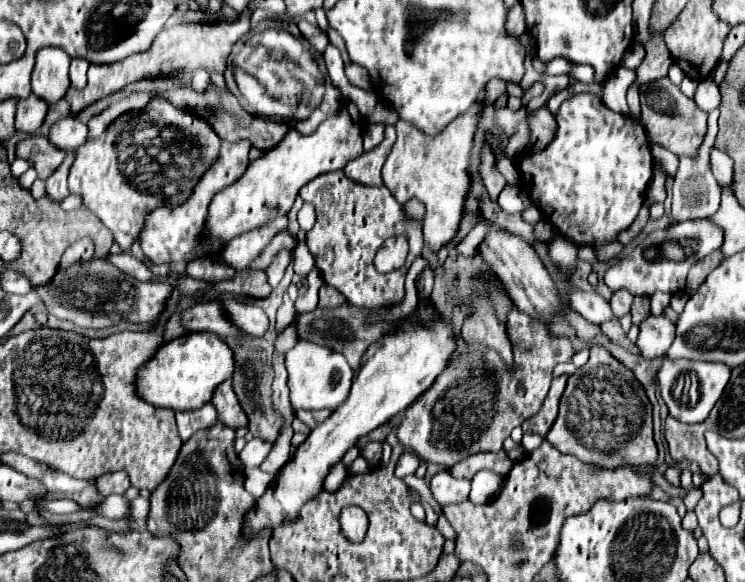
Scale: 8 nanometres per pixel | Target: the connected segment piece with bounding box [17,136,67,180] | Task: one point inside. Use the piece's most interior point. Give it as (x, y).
(46, 158)

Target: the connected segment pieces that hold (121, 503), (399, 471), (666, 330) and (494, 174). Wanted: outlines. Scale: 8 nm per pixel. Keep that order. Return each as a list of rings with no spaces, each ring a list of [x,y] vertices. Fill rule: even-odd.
[[[107,496],[101,506],[99,506],[99,514],[105,516],[105,518],[113,518],[113,520],[119,520],[123,518],[123,514],[127,512],[129,508],[129,500],[125,496]]]
[[[405,452],[405,454],[399,458],[397,466],[395,466],[395,476],[397,476],[397,478],[405,478],[405,476],[409,476],[409,474],[415,474],[417,468],[419,468],[419,456],[417,456],[415,452]]]
[[[649,316],[641,326],[637,348],[643,358],[653,360],[665,356],[675,340],[675,322],[665,316]]]
[[[485,150],[481,156],[481,174],[485,180],[485,188],[489,192],[489,198],[497,204],[497,196],[501,194],[501,190],[505,188],[507,180],[503,178],[503,174],[495,168],[495,158],[491,154],[491,150]]]

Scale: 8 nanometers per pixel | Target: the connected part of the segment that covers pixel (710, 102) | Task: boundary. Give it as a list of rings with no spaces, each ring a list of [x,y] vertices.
[[[705,80],[697,86],[697,92],[695,92],[693,100],[701,110],[711,112],[719,106],[719,88],[711,80]]]

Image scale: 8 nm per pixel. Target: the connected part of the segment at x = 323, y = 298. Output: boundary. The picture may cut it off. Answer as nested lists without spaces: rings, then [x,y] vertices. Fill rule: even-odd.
[[[323,284],[319,288],[319,308],[337,308],[343,304],[343,296],[339,296],[339,292],[335,292],[335,288]]]

